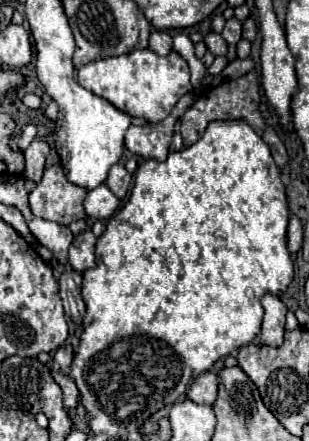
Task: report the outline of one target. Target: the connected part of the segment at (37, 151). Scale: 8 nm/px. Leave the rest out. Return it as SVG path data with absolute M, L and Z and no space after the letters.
M34 139L30 143L30 147L24 153L24 159L26 159L26 173L24 173L24 177L26 179L32 179L36 183L42 179L42 171L44 171L48 153L50 153L50 147L48 147L46 141Z

